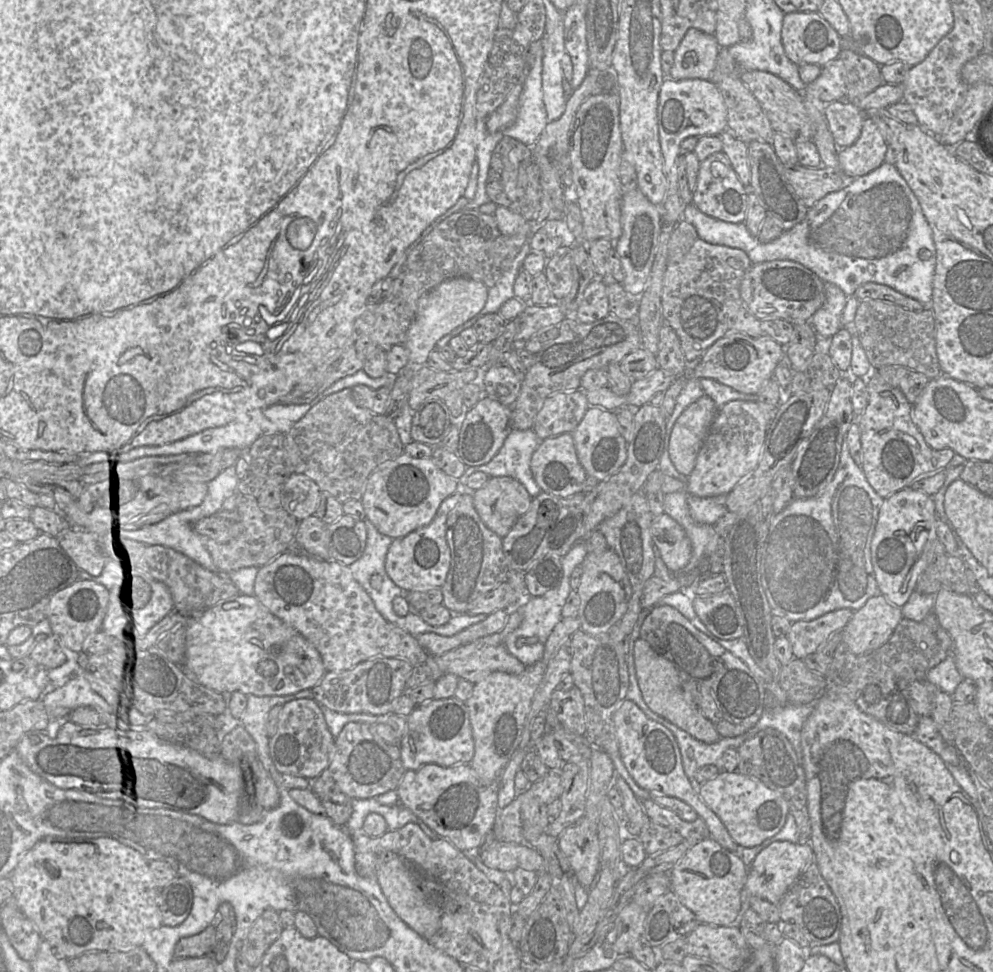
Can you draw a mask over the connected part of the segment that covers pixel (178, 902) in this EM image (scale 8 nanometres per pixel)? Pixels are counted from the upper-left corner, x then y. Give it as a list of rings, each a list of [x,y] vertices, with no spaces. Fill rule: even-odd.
[[[178,875],[161,889],[161,914],[163,925],[182,924],[191,912],[193,892],[188,881]]]

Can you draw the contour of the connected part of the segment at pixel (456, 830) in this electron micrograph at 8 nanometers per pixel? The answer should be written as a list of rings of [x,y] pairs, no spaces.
[[[425,764],[417,770],[406,770],[397,789],[399,803],[415,814],[426,826],[439,837],[449,841],[465,855],[479,851],[489,840],[498,810],[496,796],[499,781],[484,784],[470,764],[457,764],[441,767],[436,764]]]

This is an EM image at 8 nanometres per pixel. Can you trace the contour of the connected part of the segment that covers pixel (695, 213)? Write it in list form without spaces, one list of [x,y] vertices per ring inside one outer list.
[[[884,161],[883,164],[881,164],[872,172],[857,178],[853,178],[850,184],[848,184],[843,189],[827,194],[825,197],[817,201],[811,208],[808,209],[807,215],[802,222],[795,225],[790,230],[784,231],[778,238],[770,242],[761,242],[758,237],[753,236],[748,231],[744,223],[731,223],[713,218],[701,212],[693,204],[686,205],[684,209],[684,219],[694,226],[699,238],[710,244],[740,249],[748,255],[753,265],[774,260],[791,260],[798,262],[810,269],[822,281],[838,286],[848,297],[854,297],[857,288],[862,284],[873,282],[889,286],[890,288],[900,292],[901,294],[921,302],[924,307],[930,306],[933,291],[933,278],[936,268],[936,247],[933,239],[932,229],[926,217],[924,216],[917,197],[905,181],[905,179],[899,173],[898,169],[892,163]]]

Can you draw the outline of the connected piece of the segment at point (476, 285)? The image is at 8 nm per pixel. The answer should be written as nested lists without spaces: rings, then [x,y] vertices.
[[[458,277],[446,280],[426,293],[418,302],[415,318],[410,324],[404,342],[410,365],[425,365],[440,338],[480,313],[486,304],[488,289],[489,287],[481,281]]]

